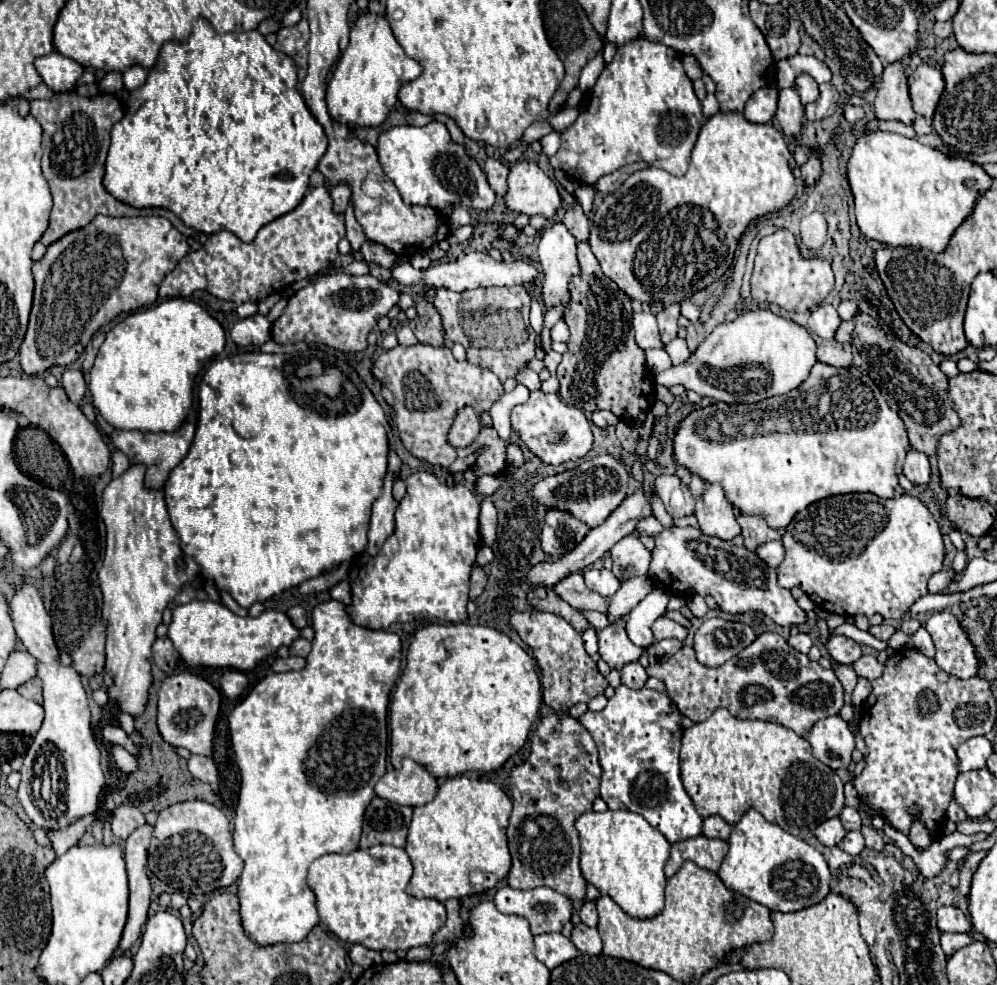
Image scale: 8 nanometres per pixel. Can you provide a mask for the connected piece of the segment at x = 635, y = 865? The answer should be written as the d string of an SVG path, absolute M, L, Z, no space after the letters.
M629 810L585 812L577 818L575 828L581 840L581 872L587 882L591 882L601 894L611 896L633 918L651 918L663 910L663 890L667 882L663 866L669 858L671 844L657 828L653 828L643 816Z

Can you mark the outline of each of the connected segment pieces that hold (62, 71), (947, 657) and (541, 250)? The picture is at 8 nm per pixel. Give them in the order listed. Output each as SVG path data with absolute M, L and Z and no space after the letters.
M55 50L47 56L39 56L35 60L35 68L39 76L43 78L43 82L55 92L69 92L75 86L75 82L79 80L79 76L83 74L81 64L77 64L75 60Z
M935 612L925 622L925 630L935 642L935 662L939 664L939 668L963 680L979 676L981 662L957 616L953 616L951 612Z
M553 222L541 232L537 246L539 264L543 266L543 304L553 308L555 304L569 304L567 282L569 276L579 274L577 264L577 240L571 236L563 222Z

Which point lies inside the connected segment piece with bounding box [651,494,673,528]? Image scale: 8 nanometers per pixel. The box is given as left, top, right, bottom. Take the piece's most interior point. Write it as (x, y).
(659, 512)

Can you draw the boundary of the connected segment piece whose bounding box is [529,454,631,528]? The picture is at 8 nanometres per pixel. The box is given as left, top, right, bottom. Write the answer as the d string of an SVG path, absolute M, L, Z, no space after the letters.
M601 454L593 460L585 460L573 470L567 470L563 474L547 476L539 480L529 494L545 504L547 508L559 508L571 512L575 518L585 522L589 528L599 526L627 496L629 486L629 470L623 466L623 462L611 454Z

